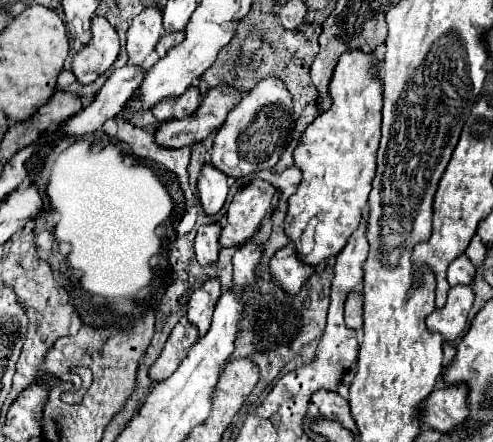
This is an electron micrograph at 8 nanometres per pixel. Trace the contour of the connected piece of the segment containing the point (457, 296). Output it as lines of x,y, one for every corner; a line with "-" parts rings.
453,286
447,296
447,304
441,310
435,310
427,316
429,332
439,332
445,342
453,342
467,324
467,312
473,306
471,286

